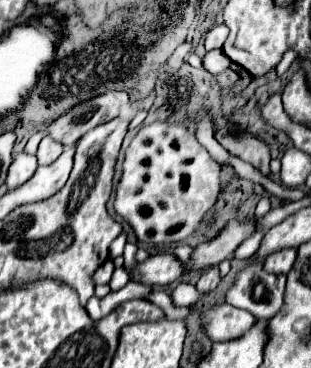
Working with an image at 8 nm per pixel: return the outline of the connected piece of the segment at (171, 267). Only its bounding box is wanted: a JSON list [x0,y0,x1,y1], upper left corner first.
[132,252,184,286]

